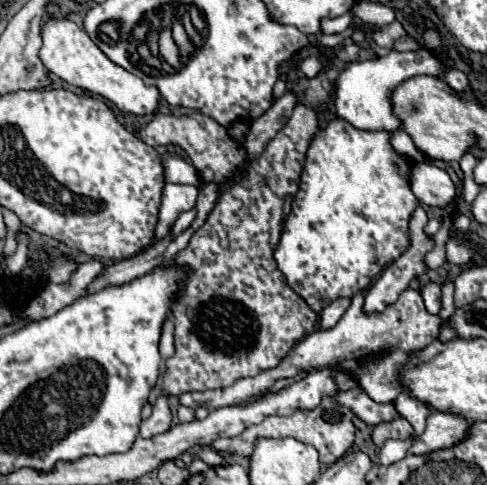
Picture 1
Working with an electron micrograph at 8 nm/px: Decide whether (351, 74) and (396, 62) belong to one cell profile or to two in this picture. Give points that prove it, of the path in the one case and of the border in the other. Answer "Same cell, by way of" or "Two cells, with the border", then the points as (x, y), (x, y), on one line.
Same cell, by way of (376, 70)

